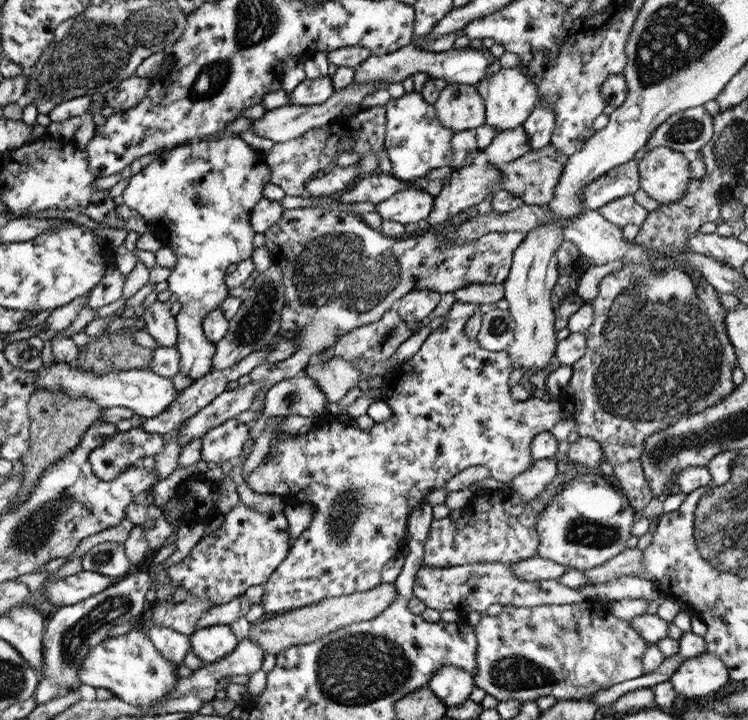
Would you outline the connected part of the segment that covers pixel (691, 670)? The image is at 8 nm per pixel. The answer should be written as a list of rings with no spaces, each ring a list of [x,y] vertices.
[[[705,652],[682,661],[669,678],[678,694],[687,698],[702,696],[707,700],[728,680],[726,665],[715,655]]]

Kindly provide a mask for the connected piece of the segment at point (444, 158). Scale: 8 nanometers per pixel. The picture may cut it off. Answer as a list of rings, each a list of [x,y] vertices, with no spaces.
[[[410,92],[403,97],[390,99],[385,105],[386,124],[384,149],[387,152],[391,176],[411,183],[420,176],[440,166],[450,166],[452,130],[441,126],[433,106],[422,100],[421,94]]]

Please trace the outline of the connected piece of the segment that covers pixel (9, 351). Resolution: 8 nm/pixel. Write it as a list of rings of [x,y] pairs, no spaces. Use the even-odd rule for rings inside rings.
[[[35,336],[17,340],[8,344],[2,350],[5,360],[14,368],[25,371],[37,371],[41,368],[41,350],[43,342]]]

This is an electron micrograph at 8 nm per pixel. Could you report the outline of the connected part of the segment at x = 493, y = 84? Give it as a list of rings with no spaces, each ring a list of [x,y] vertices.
[[[500,67],[497,72],[492,72],[489,76],[485,75],[474,86],[485,105],[484,124],[492,126],[496,132],[519,126],[529,117],[536,103],[536,84],[532,80],[528,80],[516,67],[505,69]]]

